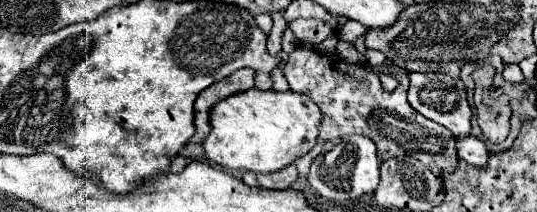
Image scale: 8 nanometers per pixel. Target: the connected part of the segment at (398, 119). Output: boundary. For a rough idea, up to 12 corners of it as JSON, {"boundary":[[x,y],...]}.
{"boundary":[[303,46],[283,66],[293,92],[321,108],[323,142],[361,134],[379,160],[415,156],[441,176],[455,136],[371,66]]}

